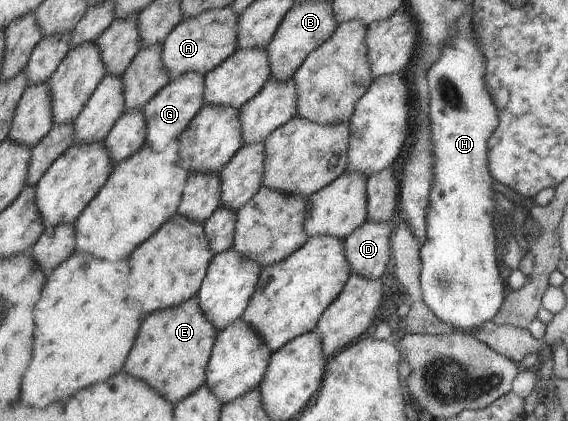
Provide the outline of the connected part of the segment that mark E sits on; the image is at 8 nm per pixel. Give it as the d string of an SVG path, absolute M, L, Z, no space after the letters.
M196 297L179 306L153 312L142 319L143 336L139 336L139 344L135 344L135 352L131 352L125 372L147 380L147 384L159 396L177 405L206 383L207 364L213 355L219 330L207 320Z

